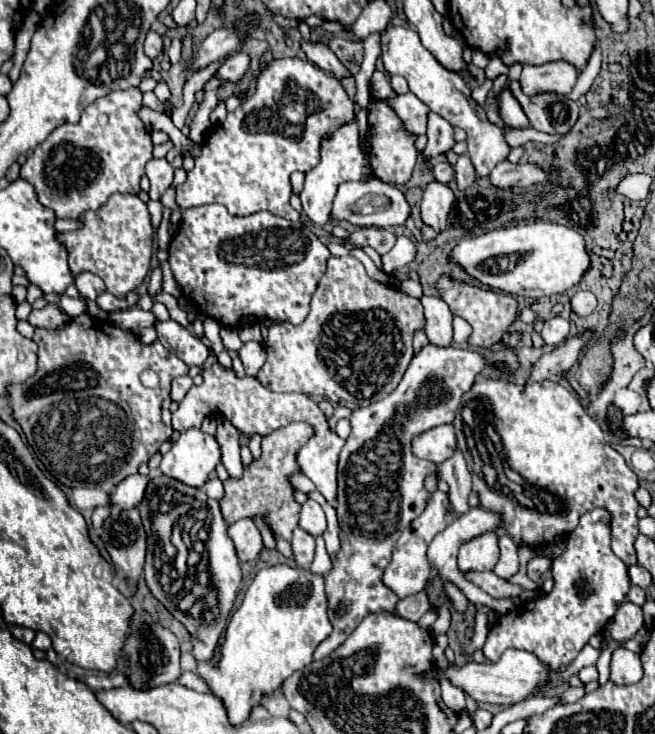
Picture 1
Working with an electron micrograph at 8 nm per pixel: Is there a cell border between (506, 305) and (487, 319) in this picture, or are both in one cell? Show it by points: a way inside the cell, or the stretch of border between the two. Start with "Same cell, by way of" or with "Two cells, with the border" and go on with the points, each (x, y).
Same cell, by way of (494, 312)

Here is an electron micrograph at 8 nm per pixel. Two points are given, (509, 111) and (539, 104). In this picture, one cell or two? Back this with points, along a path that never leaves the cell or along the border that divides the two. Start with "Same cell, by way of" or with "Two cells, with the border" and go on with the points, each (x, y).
Two cells, with the border (508, 87), (512, 95), (522, 106), (526, 117), (528, 117), (529, 126)

